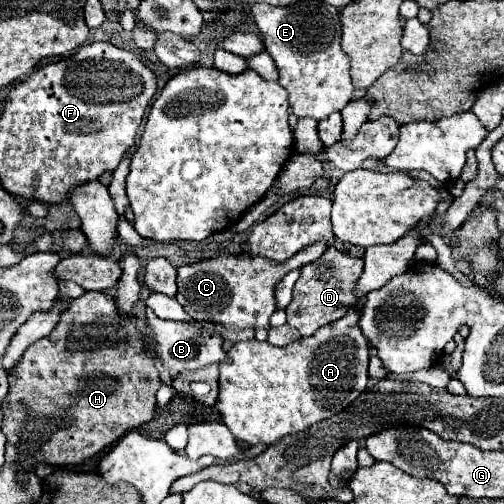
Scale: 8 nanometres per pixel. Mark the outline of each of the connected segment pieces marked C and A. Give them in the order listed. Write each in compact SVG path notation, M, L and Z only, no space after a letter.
M317 242L285 262L273 262L261 256L237 254L237 256L217 256L211 260L201 260L195 264L181 266L177 270L177 302L183 310L197 322L223 324L231 332L245 328L269 328L269 318L277 310L275 286L283 276L295 268L315 262L327 250L327 242Z
M353 306L341 320L335 320L333 324L319 328L313 336L299 338L297 342L283 348L259 340L233 344L227 354L227 362L219 364L221 374L215 408L219 410L223 424L231 430L235 440L245 442L249 446L255 444L271 446L277 444L287 434L307 430L315 422L327 420L337 412L345 410L367 386L369 380L367 364L369 364L367 338L359 328L359 314L357 308Z

